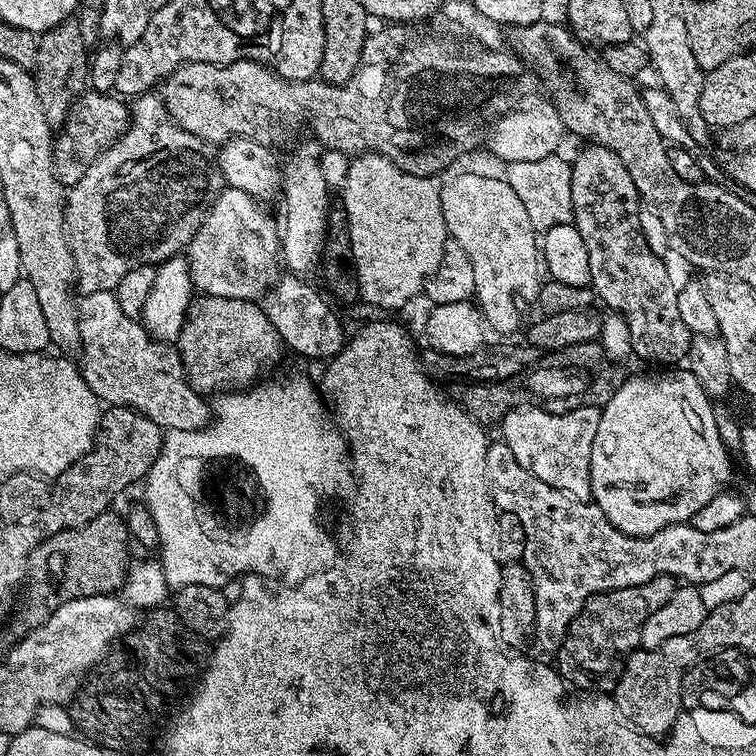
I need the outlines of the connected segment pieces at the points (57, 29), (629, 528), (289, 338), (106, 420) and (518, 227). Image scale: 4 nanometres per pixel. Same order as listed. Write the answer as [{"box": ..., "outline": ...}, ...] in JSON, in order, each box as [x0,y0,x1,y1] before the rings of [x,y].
[{"box":[34,19,90,129],"outline":[[[75,19],[54,26],[43,33],[36,41],[36,66],[34,77],[43,113],[52,129],[59,129],[70,114],[72,104],[89,87],[88,69],[90,67],[90,48],[84,44],[82,33]]]},{"box":[590,370,732,536],"outline":[[[656,370],[649,376],[632,376],[625,384],[620,384],[616,388],[616,393],[609,398],[600,408],[600,421],[598,422],[598,434],[594,434],[594,450],[590,450],[590,478],[592,479],[592,500],[610,518],[610,522],[622,534],[627,536],[649,536],[658,534],[671,524],[687,524],[696,515],[706,502],[710,502],[716,496],[725,491],[728,479],[732,476],[732,460],[728,457],[729,445],[724,443],[722,434],[718,432],[718,422],[716,421],[717,409],[712,408],[713,397],[701,386],[699,378],[693,372],[681,370]]]},{"box":[262,274,346,362],"outline":[[[296,274],[281,275],[272,285],[268,295],[263,297],[262,307],[266,318],[270,318],[274,330],[278,330],[281,341],[287,347],[289,344],[312,360],[327,362],[344,347],[346,336],[336,332],[336,316],[332,313],[331,306],[324,301],[325,293],[304,288],[300,280],[303,279]]]},{"box":[60,407,165,529],"outline":[[[109,407],[100,417],[96,443],[76,462],[72,476],[68,476],[68,508],[60,504],[60,516],[68,516],[68,524],[78,529],[82,521],[95,516],[107,504],[108,497],[117,488],[123,488],[129,481],[139,485],[154,466],[164,445],[165,435],[165,429],[142,413],[130,407]]]},{"box":[440,172,542,332],"outline":[[[480,172],[458,173],[453,180],[443,181],[440,205],[449,237],[466,250],[466,258],[470,258],[470,266],[474,266],[474,300],[487,327],[496,332],[516,332],[524,320],[524,307],[528,303],[531,305],[540,292],[542,248],[538,243],[538,229],[530,222],[530,214],[526,214],[526,206],[522,206],[518,194],[514,194],[514,186],[496,176],[483,176]]]}]

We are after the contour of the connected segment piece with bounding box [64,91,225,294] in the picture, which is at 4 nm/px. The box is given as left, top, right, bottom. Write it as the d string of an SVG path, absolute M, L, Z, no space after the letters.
M155 91L144 92L141 96L135 97L130 104L128 129L88 167L86 174L82 174L80 181L71 185L70 191L67 193L64 226L68 236L68 246L73 252L74 262L76 263L75 283L78 285L79 291L84 294L94 291L115 293L118 282L122 282L122 278L126 278L126 274L130 270L134 270L139 264L155 264L159 266L164 261L169 260L171 256L183 253L187 249L188 243L194 238L196 231L204 225L208 210L212 207L213 202L216 201L216 196L223 187L225 187L224 175L220 173L217 157L209 144L202 138L182 130L182 126L178 126L174 122L174 118L166 110L163 100L160 99Z

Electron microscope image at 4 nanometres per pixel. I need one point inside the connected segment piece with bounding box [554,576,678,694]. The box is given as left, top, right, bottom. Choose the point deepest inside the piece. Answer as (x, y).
(607, 630)

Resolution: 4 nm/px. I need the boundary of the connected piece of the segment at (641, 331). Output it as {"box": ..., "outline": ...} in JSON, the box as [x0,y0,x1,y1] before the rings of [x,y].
{"box":[572,143,694,366],"outline":[[[589,143],[577,154],[572,165],[572,197],[574,198],[574,214],[572,223],[576,225],[578,234],[582,234],[582,242],[586,242],[586,254],[590,257],[590,287],[595,299],[600,300],[613,313],[622,315],[630,329],[632,353],[636,358],[658,362],[660,366],[674,366],[678,361],[685,361],[692,349],[694,333],[682,322],[678,307],[678,284],[668,277],[665,261],[646,246],[646,238],[642,234],[640,209],[642,197],[634,186],[634,178],[630,178],[630,170],[622,166],[618,154],[614,154],[602,144]]]}

